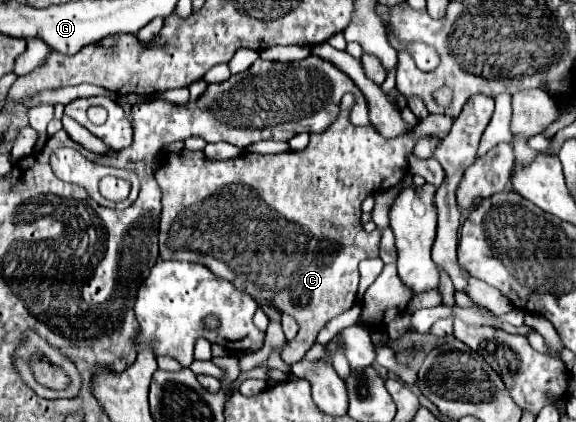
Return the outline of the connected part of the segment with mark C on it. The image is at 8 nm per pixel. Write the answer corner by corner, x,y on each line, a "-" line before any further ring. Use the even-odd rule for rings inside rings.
345,95
341,99
341,109
339,109
339,115
337,119
327,127
327,129
353,129
353,147
349,145
349,177
345,173
341,173
339,169
335,169
333,165
323,165
323,163
317,163
315,159
311,159
309,155
301,153
301,151
287,151
287,153
277,153
277,155
251,155
251,153
245,153
245,155
239,155
235,159
227,159
227,161
207,161
203,157
201,151
197,153
191,153
191,151
181,151
181,153
169,153
167,155
167,161
163,167
157,169
155,177
157,177
157,183
163,191
163,199
161,199
161,205
163,205
163,219
159,221
159,257
161,259
181,259
181,261
191,261
191,263
201,263
205,267
209,267
217,277
223,277
223,279
229,279
239,291
251,295
255,299
255,303
259,307
275,307
279,309
281,313
287,313
291,315
297,323
299,323
299,333
293,341
287,343
287,353
281,355
281,359
285,363
295,363
299,361
307,351
309,347
315,343
315,337
317,333
325,327
325,323
329,319
333,319
335,315
341,315
345,313
347,309
351,309
355,305
355,295
357,295
357,285
359,285
359,271
357,271
357,265
359,261
363,259
369,259
369,257
377,257
377,251
379,251
379,231
373,231
373,233
365,233
363,227
361,227
361,203
367,195
371,195
373,191
377,191
381,185
383,185
383,179
385,175
389,175
389,181
393,179
393,183
397,185
405,173
407,173
407,167
409,167
409,155
413,153
413,147
417,145
417,141
421,137
435,137
439,141
443,141
445,133
449,133
451,125
453,125
453,119
447,117
447,115
427,115
425,119
419,121
419,125
415,129
411,129
409,133
405,135
399,135
395,139
383,139
371,125
367,127
355,127
351,121
349,121
349,111
353,107
353,95

